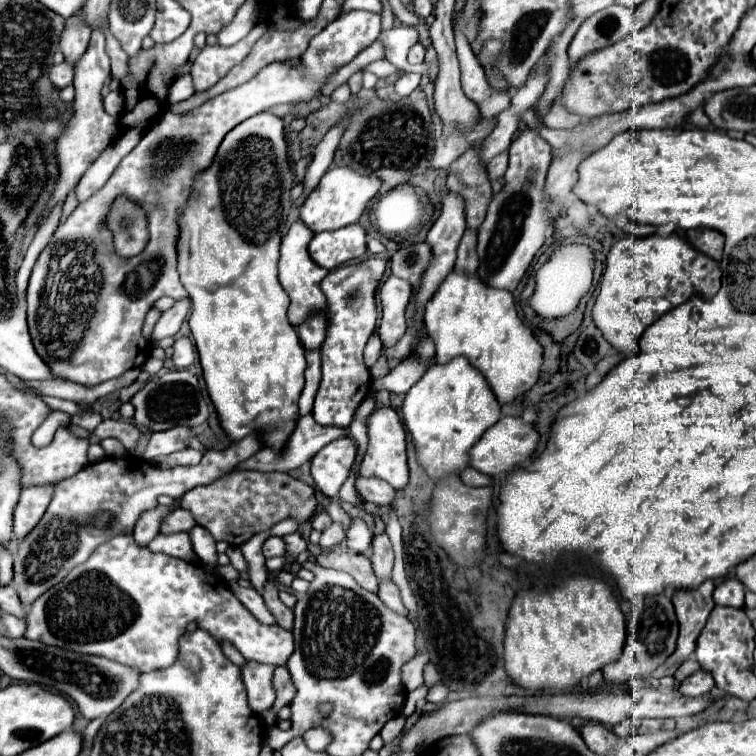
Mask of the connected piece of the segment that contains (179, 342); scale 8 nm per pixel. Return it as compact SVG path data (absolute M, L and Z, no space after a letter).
M177 338L173 344L173 364L177 368L189 368L195 362L195 348L189 338Z

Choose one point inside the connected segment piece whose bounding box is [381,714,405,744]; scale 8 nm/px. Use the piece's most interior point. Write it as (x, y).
(392, 729)

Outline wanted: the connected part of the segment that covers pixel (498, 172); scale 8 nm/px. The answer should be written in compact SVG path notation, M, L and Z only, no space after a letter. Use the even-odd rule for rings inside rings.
M507 152L495 156L489 164L487 164L487 174L489 174L489 180L499 180L507 170Z

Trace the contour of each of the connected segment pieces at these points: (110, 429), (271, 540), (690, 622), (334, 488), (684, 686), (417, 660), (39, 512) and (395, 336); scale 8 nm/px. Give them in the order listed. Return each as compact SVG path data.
M103 420L103 422L97 426L95 434L97 434L101 440L103 440L103 438L109 438L109 436L117 438L117 440L125 446L125 450L131 454L131 452L135 450L137 442L143 438L145 432L143 432L139 426L135 426L135 424L131 424L131 422L125 422L125 420Z
M269 536L263 542L263 556L265 558L273 558L273 556L281 556L285 552L285 544L279 536Z
M707 580L697 590L679 590L673 594L673 606L679 620L679 638L677 638L677 650L669 658L667 664L655 670L655 678L661 676L673 676L677 668L695 654L695 642L715 608L713 602L713 588L715 582Z
M339 438L329 442L311 460L311 476L315 486L329 498L339 494L339 488L349 476L351 464L355 460L355 442L351 438Z
M699 670L699 672L691 674L685 682L681 682L679 692L683 692L683 696L695 698L695 696L703 696L703 694L711 692L713 688L715 688L715 682L713 682L711 674L705 670Z
M423 652L423 654L411 658L411 660L403 666L401 678L403 678L403 684L405 684L405 688L407 688L409 692L415 690L415 688L419 688L419 686L423 684L423 668L425 668L427 662L429 662L429 656L427 656L427 652Z
M33 486L21 490L13 518L13 534L17 540L23 540L31 532L31 528L37 526L53 498L53 490L55 486Z
M389 276L379 290L381 296L381 324L379 338L385 346L393 346L407 330L405 324L405 306L411 294L411 286L397 278Z

